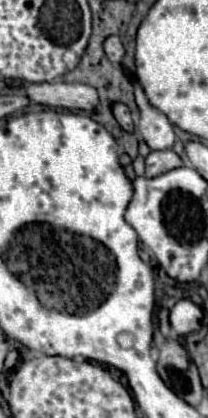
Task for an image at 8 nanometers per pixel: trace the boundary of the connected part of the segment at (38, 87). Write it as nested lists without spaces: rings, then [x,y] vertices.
[[[49,82],[49,84],[25,84],[25,94],[39,104],[51,108],[69,108],[93,112],[99,104],[99,94],[89,84],[67,84],[67,82]]]

